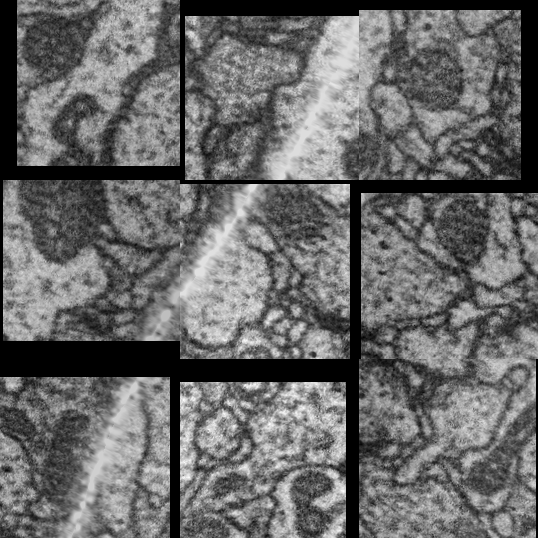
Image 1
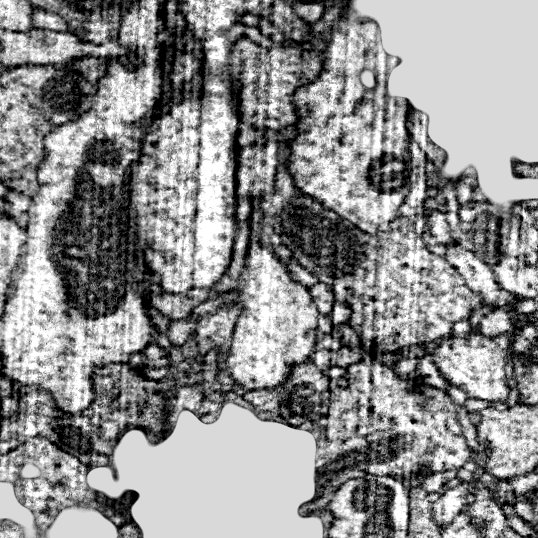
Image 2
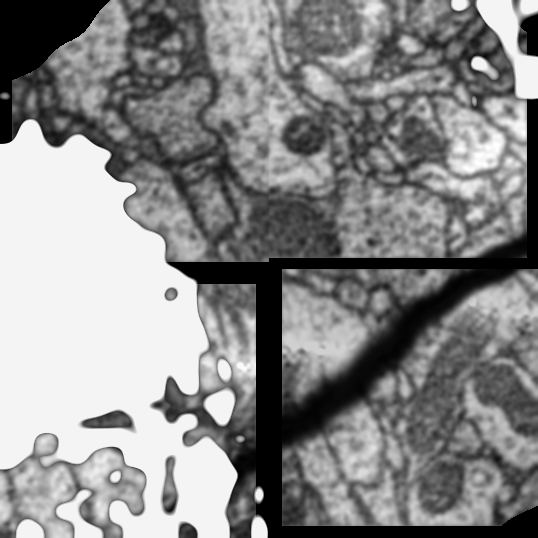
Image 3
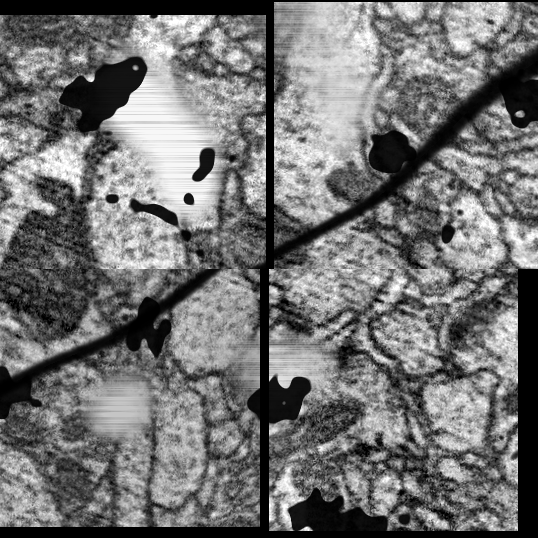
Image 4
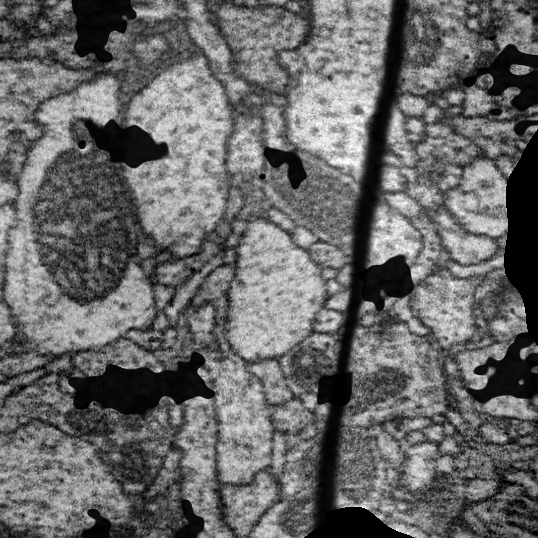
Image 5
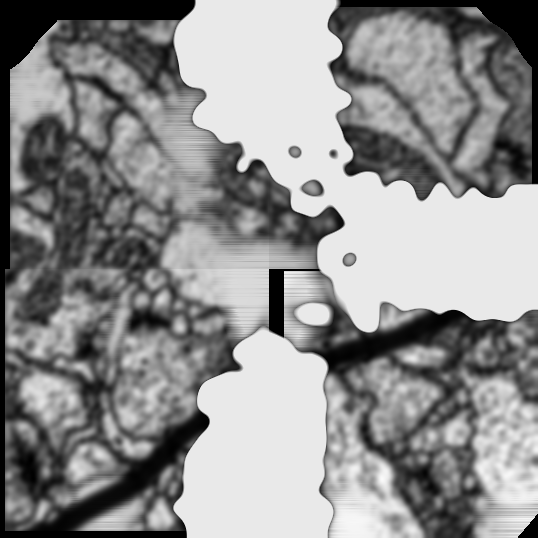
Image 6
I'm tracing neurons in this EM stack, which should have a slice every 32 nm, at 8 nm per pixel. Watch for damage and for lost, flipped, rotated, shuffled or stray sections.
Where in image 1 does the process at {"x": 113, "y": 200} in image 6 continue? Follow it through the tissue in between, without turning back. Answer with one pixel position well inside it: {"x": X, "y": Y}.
{"x": 220, "y": 435}

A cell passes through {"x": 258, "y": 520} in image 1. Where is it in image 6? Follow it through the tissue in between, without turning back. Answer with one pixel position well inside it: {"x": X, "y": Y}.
{"x": 39, "y": 200}

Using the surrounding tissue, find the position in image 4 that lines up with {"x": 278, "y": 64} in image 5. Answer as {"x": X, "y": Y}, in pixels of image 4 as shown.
{"x": 242, "y": 129}

